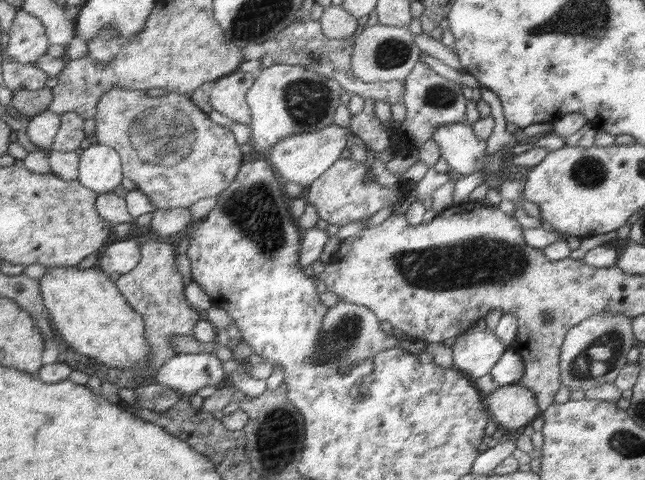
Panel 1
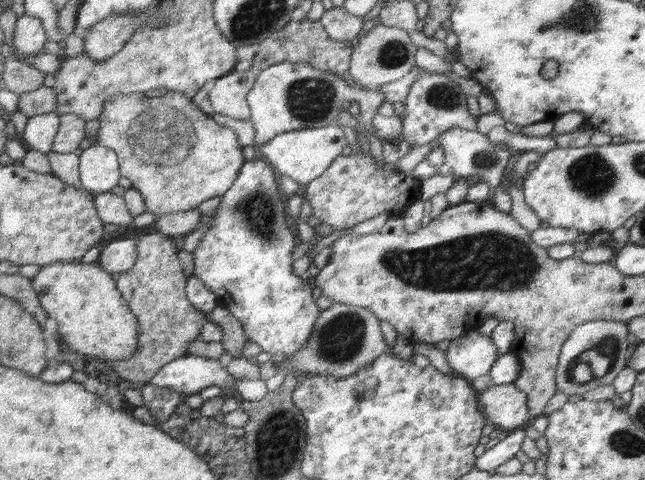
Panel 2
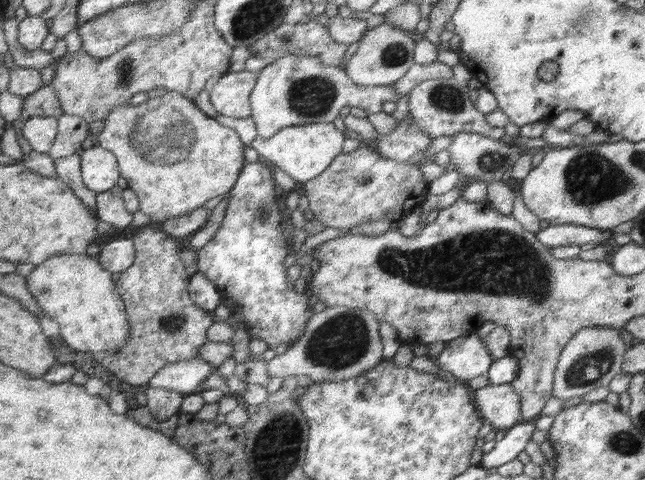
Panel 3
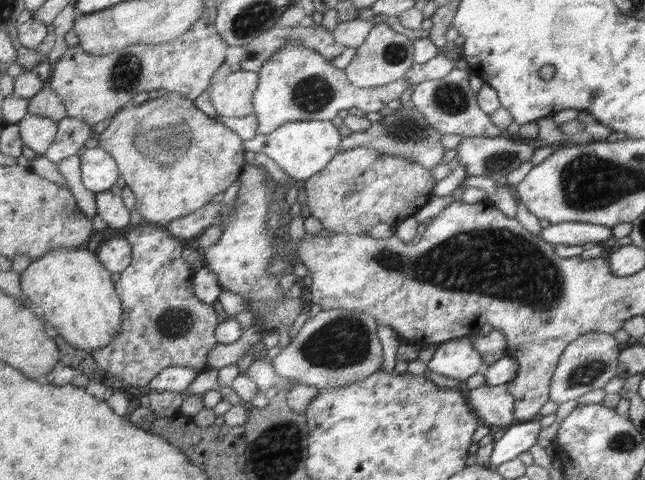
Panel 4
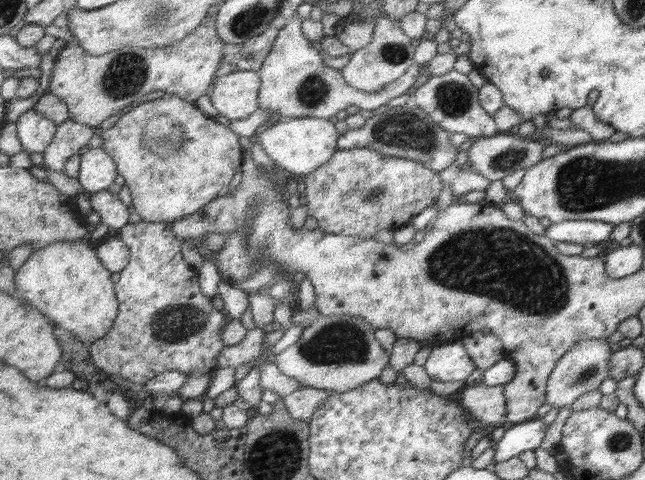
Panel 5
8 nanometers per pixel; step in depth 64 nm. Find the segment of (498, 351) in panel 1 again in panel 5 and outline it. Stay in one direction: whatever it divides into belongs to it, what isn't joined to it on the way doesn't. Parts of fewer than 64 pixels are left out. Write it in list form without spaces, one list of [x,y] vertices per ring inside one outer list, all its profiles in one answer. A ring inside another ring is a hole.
[[[460,340],[434,347],[423,368],[431,379],[466,381],[477,370],[477,364],[473,362],[465,343]]]

